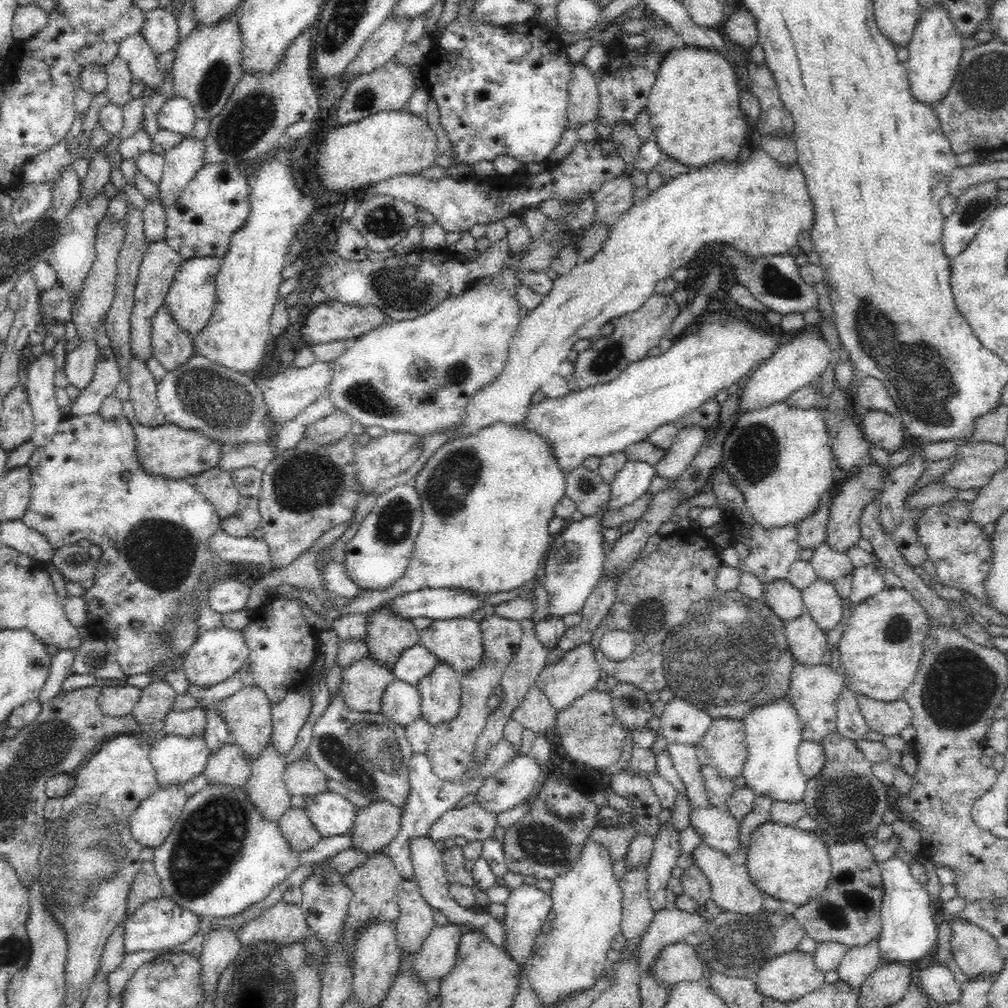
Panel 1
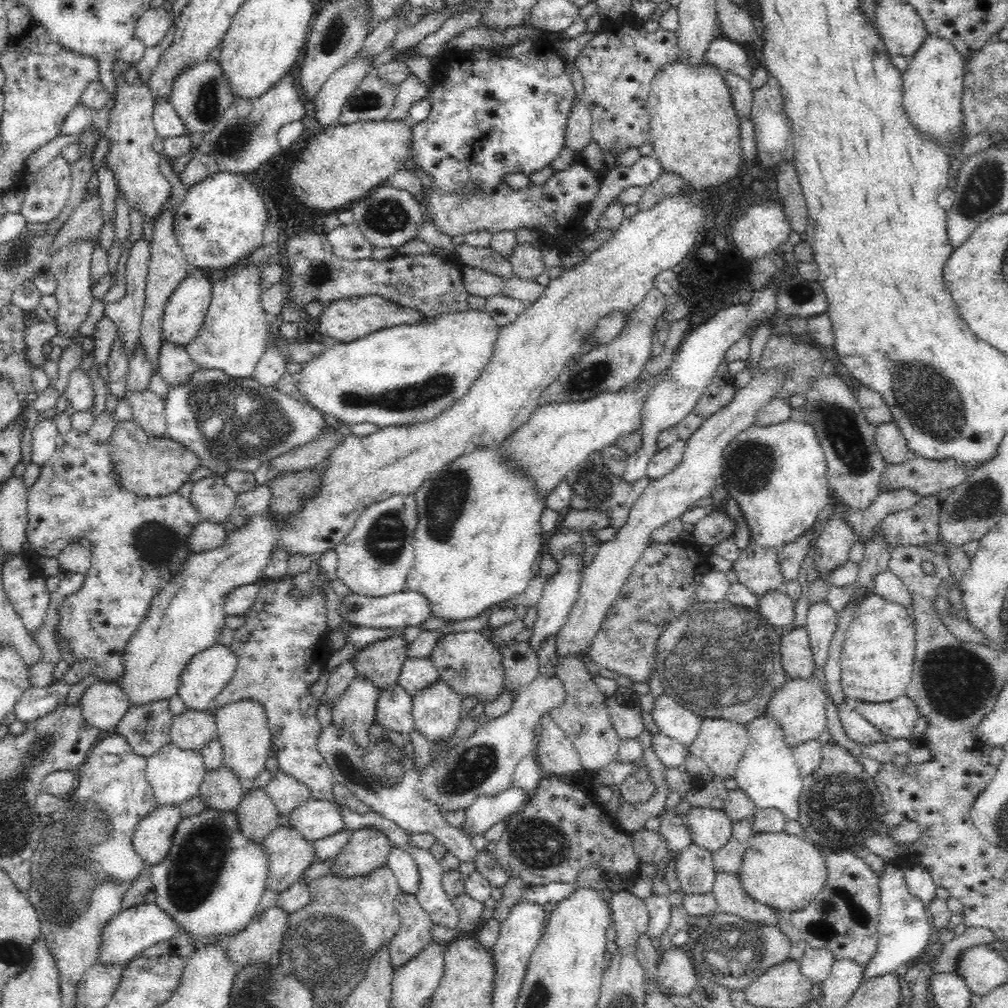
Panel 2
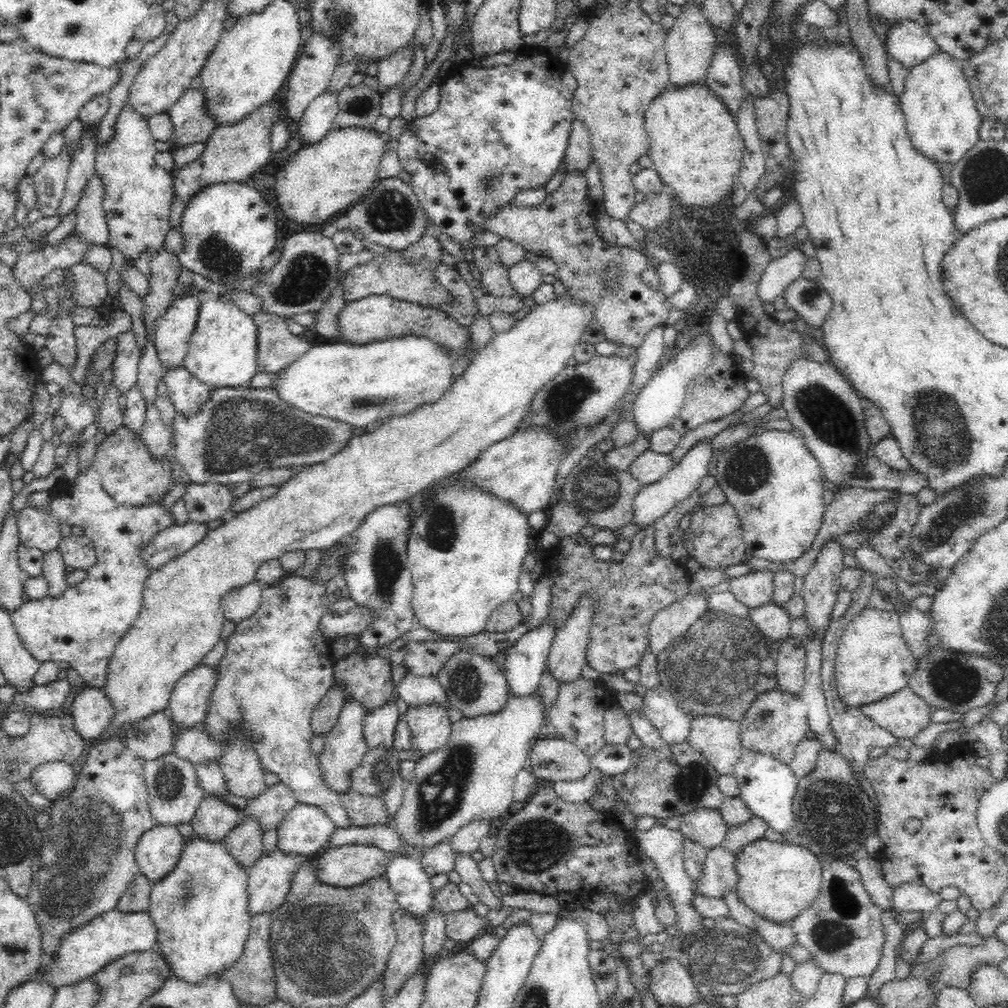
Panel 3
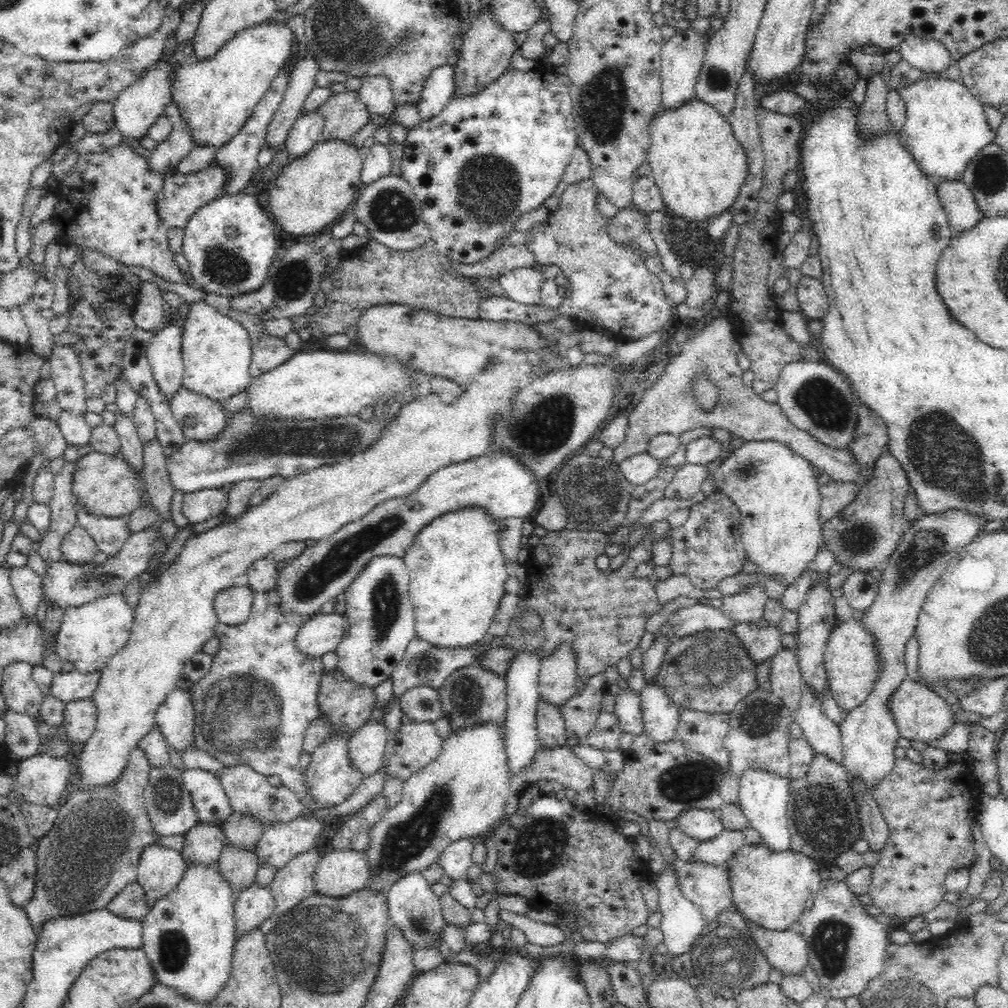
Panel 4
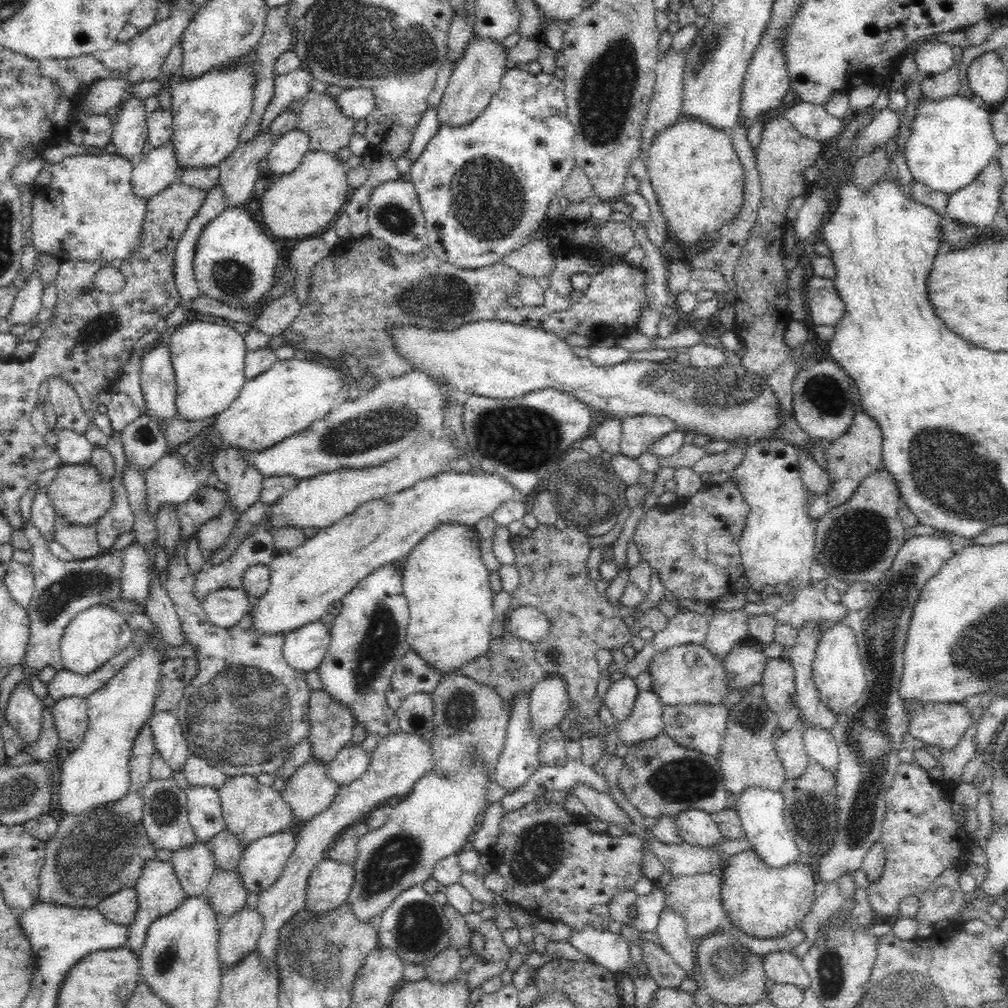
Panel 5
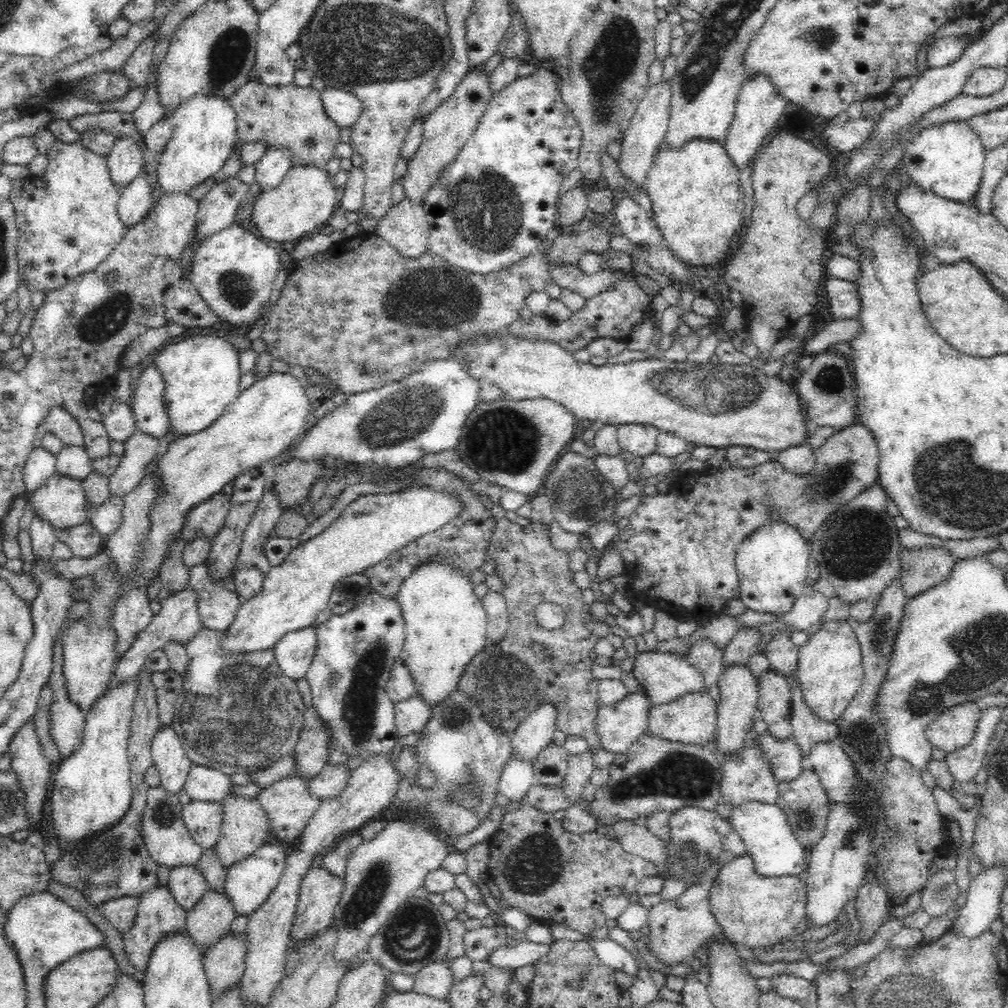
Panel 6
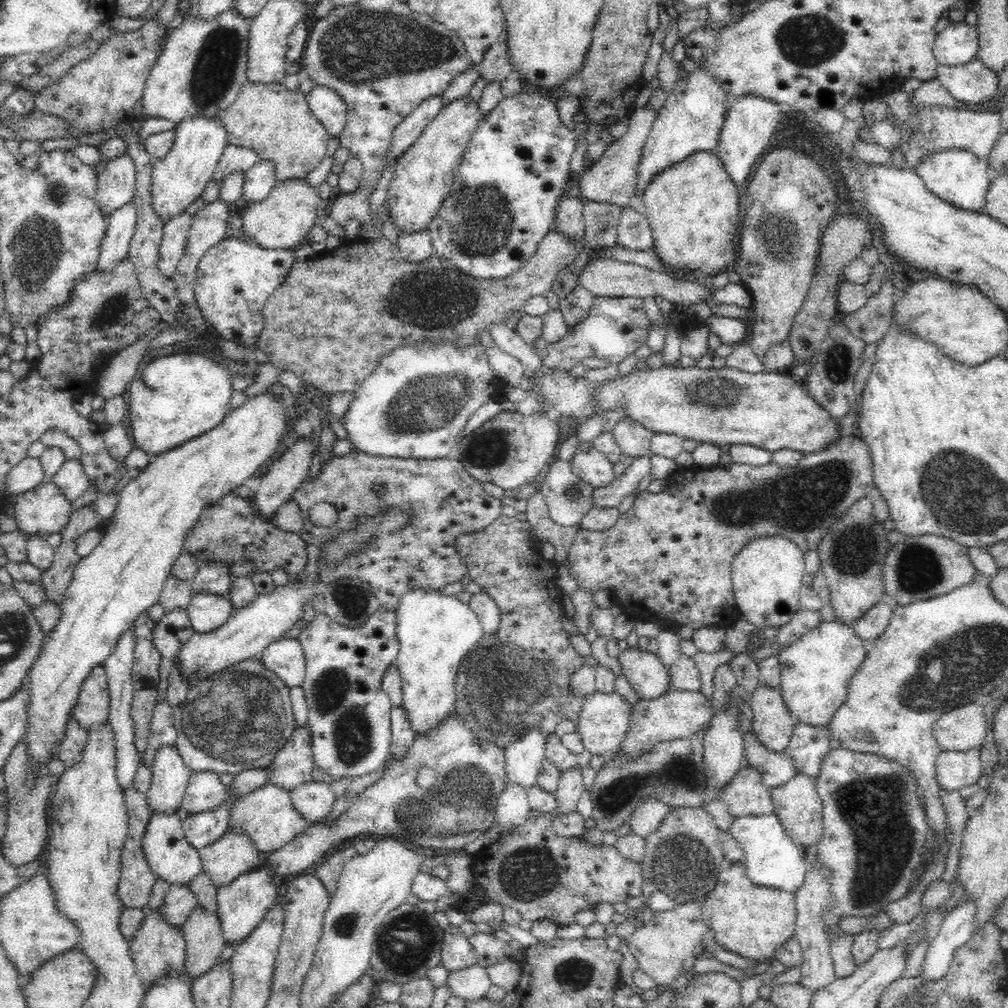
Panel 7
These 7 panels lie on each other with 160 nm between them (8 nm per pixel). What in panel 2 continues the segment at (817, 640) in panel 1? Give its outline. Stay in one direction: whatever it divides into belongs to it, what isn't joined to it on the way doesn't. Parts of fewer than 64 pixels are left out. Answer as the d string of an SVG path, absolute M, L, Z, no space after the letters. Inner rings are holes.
M805 626L790 628L788 632L781 635L780 652L788 677L810 678L813 676L816 663Z

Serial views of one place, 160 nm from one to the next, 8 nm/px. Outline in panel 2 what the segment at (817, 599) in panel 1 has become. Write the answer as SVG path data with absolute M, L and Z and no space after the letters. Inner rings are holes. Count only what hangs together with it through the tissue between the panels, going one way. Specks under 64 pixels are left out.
M826 600L810 604L807 612L806 630L816 667L822 668L828 658L828 650L833 634L837 629L837 611Z

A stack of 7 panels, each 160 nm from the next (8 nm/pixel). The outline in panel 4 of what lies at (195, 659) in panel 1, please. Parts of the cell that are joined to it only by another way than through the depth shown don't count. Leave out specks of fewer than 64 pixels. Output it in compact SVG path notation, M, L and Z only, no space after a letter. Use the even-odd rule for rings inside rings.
M174 687L158 707L155 724L164 732L169 748L182 752L194 740L195 710L191 688Z

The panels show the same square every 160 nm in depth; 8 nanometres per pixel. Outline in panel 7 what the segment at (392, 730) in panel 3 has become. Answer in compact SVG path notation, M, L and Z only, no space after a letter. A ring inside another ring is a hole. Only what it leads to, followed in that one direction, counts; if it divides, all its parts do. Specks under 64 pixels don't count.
M317 780L298 785L290 791L290 794L294 808L301 812L310 825L326 818L326 814L330 814L337 797L330 788L330 782Z

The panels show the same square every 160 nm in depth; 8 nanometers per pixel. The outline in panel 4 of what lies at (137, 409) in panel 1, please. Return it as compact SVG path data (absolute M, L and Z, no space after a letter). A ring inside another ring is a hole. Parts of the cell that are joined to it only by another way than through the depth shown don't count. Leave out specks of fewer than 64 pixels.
M157 436L143 443L143 476L149 501L160 513L163 521L171 519L171 503L175 489L168 475L168 462Z

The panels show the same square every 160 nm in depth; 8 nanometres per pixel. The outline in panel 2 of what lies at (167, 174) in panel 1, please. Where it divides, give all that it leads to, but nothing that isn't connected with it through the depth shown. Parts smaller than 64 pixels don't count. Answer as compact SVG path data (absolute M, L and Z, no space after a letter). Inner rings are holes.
M171 194L166 198L166 202L162 204L158 216L154 218L153 237L151 241L151 257L149 262L149 271L146 277L145 286L145 306L141 316L141 344L145 348L146 356L153 364L153 374L158 377L158 350L160 350L160 342L162 342L163 336L163 324L162 317L164 314L164 307L168 303L168 298L174 288L182 282L183 278L186 278L188 272L186 267L188 266L186 257L182 253L176 235L174 234L173 227L173 205L171 204Z

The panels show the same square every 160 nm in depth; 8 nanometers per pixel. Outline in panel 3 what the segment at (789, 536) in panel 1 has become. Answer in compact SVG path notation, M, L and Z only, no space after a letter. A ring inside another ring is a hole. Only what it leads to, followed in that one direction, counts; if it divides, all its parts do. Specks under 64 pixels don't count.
M770 569L754 570L732 577L729 590L749 608L770 603L774 596L774 573Z

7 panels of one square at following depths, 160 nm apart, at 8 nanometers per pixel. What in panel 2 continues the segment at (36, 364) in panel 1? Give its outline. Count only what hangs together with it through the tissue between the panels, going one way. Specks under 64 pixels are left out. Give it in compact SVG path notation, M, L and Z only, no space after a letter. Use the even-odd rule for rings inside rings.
M38 412L36 424L31 430L31 462L39 465L39 467L50 461L51 455L57 448L57 436L59 434L54 418L43 417L41 413Z

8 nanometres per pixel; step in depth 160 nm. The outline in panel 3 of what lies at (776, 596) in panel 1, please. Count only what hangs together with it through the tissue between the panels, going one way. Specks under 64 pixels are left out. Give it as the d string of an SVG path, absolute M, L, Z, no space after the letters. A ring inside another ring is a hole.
M774 602L749 610L749 617L768 642L780 642L789 637L791 618L784 606Z

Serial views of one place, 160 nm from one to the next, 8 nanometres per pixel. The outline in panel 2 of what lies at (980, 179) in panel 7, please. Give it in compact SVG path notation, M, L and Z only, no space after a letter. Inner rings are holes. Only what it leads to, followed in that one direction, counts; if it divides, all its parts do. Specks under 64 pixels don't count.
M927 32L924 43L912 54L903 78L903 106L908 119L922 134L929 134L943 148L956 140L962 123L962 84L964 82L964 58L946 38Z

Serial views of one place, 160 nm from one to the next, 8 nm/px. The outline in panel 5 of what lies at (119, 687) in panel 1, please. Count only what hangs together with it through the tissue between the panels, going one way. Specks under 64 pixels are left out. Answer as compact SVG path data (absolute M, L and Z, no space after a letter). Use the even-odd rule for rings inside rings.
M66 697L52 707L54 726L58 729L61 747L67 753L84 741L89 725L85 697Z

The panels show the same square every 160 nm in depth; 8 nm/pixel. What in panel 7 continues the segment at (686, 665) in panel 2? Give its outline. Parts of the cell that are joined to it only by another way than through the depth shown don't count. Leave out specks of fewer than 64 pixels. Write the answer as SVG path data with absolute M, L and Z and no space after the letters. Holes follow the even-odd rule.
M626 649L619 653L622 673L641 700L652 700L672 690L671 674L657 653Z

